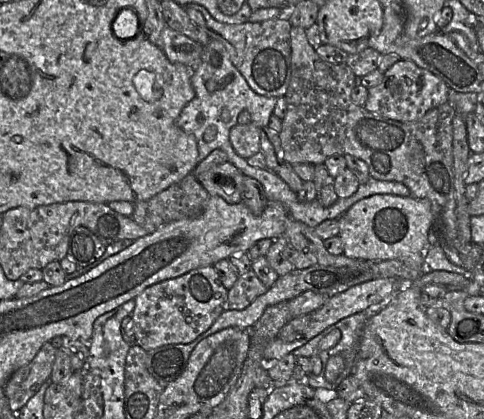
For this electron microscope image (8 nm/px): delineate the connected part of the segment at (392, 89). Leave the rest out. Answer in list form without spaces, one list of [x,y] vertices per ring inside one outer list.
[[[401,59],[384,72],[379,85],[368,88],[368,99],[364,106],[368,111],[388,119],[413,122],[448,100],[449,87],[442,79],[413,61]]]

